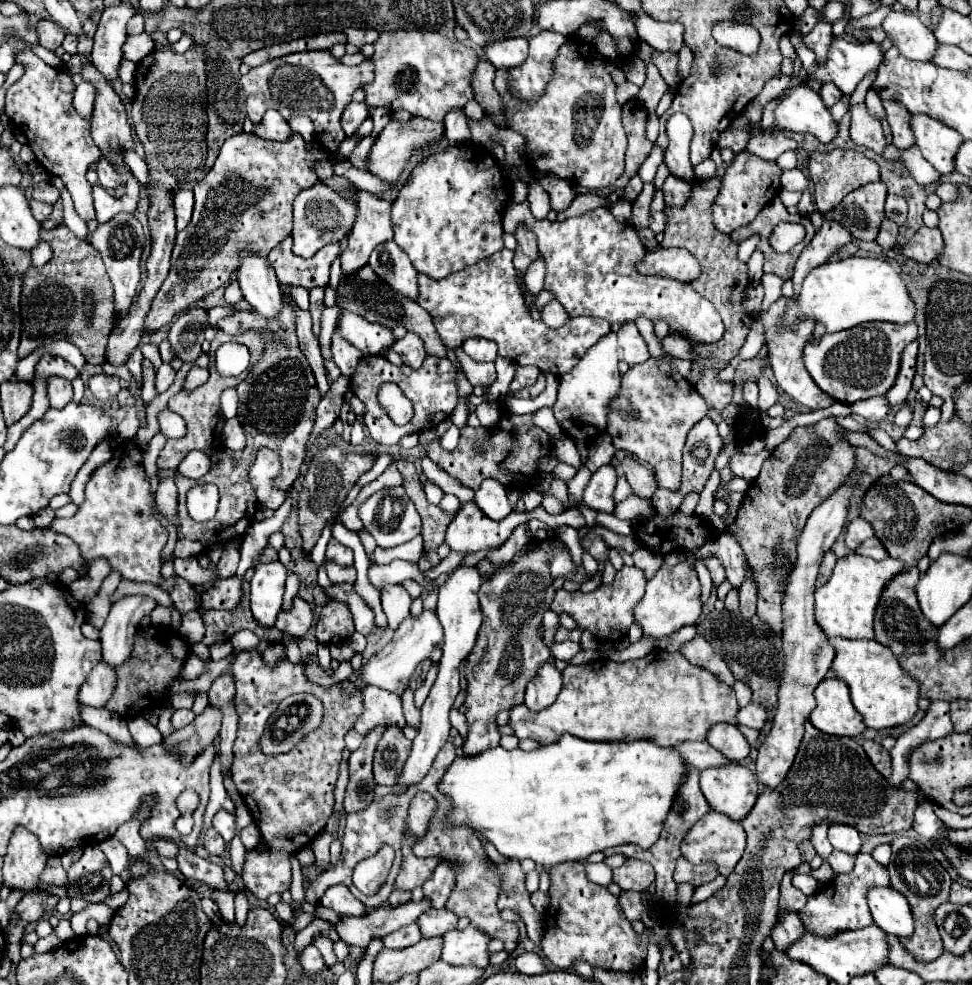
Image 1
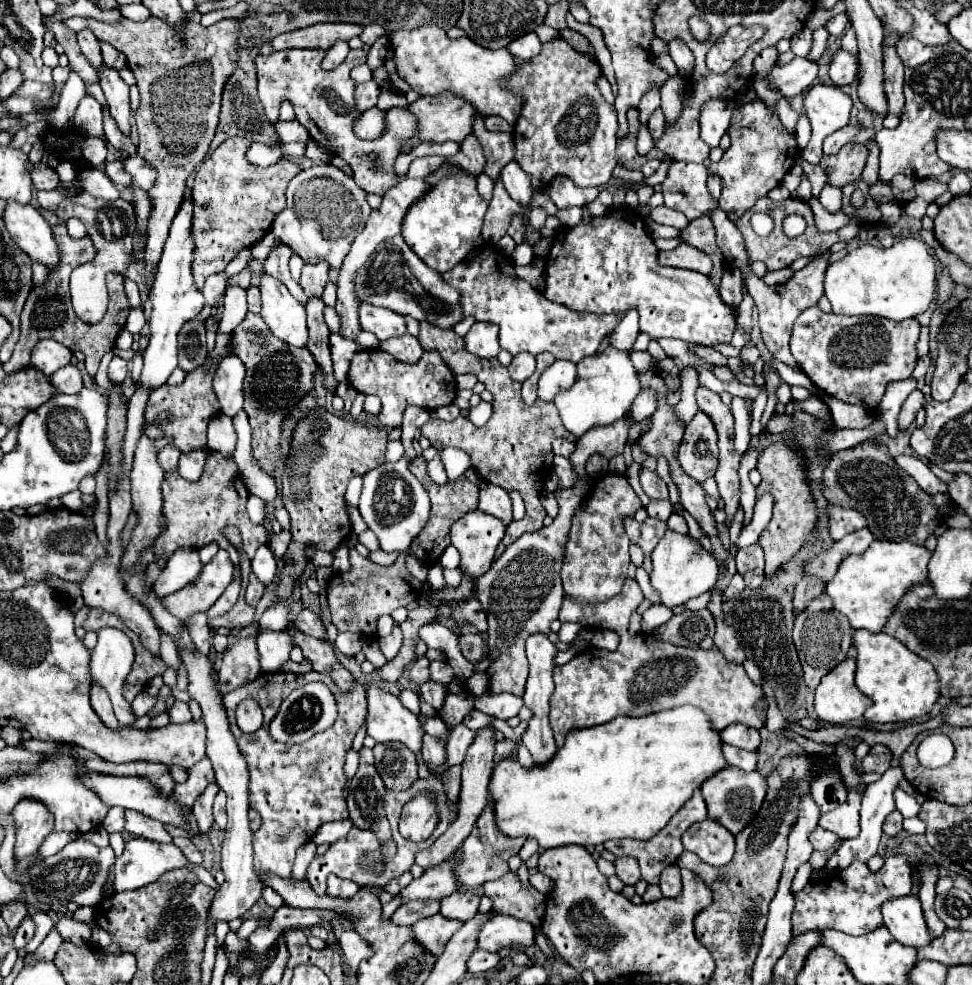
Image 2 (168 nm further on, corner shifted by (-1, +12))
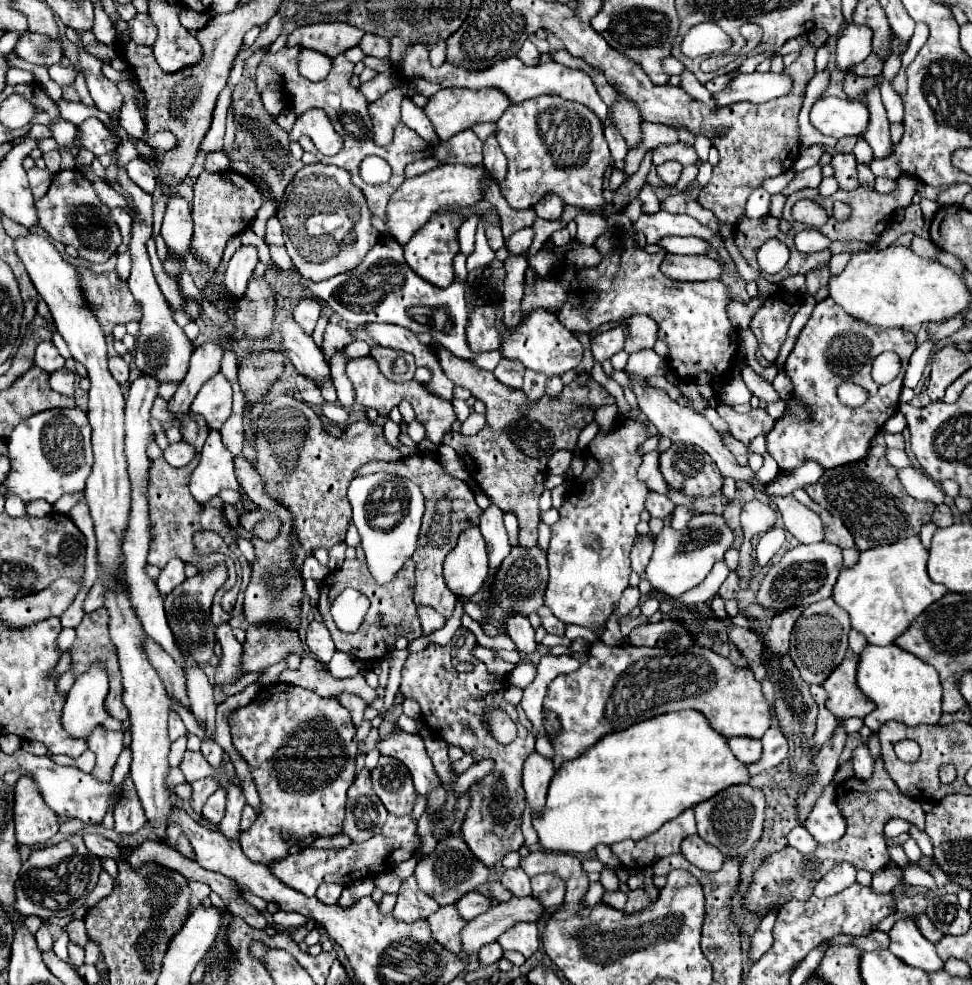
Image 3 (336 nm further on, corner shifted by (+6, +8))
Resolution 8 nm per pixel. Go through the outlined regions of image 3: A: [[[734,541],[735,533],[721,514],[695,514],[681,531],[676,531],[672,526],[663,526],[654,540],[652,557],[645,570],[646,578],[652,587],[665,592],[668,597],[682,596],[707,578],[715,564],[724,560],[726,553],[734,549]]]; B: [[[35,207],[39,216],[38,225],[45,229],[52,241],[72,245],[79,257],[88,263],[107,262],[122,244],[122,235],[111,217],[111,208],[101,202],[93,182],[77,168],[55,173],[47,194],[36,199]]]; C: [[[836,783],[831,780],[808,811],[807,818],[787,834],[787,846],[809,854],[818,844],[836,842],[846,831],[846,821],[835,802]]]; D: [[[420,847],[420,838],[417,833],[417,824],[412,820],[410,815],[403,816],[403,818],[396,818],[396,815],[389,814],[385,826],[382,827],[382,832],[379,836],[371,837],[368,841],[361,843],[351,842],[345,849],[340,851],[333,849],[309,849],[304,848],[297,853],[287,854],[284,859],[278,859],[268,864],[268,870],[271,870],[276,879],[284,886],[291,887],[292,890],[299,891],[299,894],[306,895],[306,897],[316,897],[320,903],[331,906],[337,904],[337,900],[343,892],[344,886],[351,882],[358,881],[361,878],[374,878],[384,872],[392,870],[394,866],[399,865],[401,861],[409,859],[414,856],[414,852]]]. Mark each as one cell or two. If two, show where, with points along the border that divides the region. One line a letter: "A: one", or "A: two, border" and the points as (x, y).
A: one
B: one
C: two, border (801, 822), (801, 825), (817, 844)
D: two, border (343, 886), (336, 882), (325, 881), (316, 889), (315, 896)

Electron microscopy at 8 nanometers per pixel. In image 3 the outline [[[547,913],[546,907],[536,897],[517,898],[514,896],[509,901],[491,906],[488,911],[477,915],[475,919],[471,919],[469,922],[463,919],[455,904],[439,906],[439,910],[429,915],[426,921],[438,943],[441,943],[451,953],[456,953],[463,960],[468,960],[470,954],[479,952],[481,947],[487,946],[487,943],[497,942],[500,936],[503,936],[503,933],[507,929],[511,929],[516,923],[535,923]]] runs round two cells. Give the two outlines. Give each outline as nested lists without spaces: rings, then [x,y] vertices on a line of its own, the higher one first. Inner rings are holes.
[[[514,896],[509,901],[491,906],[488,911],[467,922],[462,929],[460,957],[468,960],[470,954],[479,952],[487,943],[497,942],[516,923],[535,923],[547,913],[539,899],[532,896]]]
[[[455,904],[439,906],[439,910],[429,915],[426,921],[430,925],[434,939],[451,953],[460,956],[462,952],[460,934],[468,921],[463,919]]]

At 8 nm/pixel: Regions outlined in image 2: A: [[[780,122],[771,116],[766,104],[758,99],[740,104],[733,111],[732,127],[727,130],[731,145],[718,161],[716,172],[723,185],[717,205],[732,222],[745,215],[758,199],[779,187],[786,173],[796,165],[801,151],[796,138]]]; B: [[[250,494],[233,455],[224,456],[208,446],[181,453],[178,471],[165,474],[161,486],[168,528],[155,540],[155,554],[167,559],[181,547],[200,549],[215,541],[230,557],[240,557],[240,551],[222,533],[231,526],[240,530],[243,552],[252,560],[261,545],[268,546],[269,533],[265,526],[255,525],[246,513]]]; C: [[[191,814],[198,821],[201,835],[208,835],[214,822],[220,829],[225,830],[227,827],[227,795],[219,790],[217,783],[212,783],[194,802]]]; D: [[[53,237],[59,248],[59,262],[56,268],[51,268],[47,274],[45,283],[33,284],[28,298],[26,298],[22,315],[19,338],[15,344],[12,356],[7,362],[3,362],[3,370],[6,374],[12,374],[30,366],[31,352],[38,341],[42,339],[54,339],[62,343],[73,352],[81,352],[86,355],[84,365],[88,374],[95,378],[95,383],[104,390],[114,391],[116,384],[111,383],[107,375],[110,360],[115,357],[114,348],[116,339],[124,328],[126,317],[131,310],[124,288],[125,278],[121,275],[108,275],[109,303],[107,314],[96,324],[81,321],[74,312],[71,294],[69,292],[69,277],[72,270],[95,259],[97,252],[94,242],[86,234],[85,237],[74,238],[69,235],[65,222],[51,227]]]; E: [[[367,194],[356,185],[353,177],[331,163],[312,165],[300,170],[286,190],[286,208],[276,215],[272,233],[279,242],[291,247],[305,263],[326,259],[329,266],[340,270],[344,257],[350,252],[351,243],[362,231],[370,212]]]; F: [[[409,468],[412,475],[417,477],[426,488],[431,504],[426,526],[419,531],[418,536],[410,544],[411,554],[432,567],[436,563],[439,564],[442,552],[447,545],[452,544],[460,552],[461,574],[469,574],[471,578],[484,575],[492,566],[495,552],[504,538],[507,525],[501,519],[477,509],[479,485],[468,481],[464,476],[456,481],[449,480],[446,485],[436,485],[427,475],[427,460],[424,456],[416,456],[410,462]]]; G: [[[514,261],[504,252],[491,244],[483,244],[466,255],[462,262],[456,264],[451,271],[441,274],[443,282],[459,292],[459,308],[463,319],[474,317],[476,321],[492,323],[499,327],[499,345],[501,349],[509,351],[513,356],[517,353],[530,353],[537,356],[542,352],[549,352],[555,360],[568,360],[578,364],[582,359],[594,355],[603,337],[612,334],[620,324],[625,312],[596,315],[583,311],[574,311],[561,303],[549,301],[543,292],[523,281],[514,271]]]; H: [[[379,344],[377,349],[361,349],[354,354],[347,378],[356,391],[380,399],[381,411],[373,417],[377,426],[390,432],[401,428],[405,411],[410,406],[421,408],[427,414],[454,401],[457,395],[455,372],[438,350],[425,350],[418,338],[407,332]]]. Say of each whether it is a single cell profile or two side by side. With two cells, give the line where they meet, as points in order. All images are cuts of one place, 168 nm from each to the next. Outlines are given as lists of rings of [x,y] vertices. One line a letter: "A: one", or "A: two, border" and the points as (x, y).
A: one
B: two, border (209, 450), (205, 466), (201, 475), (196, 480), (191, 481), (183, 478), (177, 471)
C: two, border (218, 789), (212, 802), (212, 816), (215, 821)
D: two, border (113, 349), (111, 348), (101, 357), (94, 376)
E: one
F: two, border (476, 509), (462, 515), (449, 527), (448, 534), (451, 543)
G: one
H: two, border (379, 348), (389, 352), (402, 362), (410, 363), (416, 362), (425, 350)

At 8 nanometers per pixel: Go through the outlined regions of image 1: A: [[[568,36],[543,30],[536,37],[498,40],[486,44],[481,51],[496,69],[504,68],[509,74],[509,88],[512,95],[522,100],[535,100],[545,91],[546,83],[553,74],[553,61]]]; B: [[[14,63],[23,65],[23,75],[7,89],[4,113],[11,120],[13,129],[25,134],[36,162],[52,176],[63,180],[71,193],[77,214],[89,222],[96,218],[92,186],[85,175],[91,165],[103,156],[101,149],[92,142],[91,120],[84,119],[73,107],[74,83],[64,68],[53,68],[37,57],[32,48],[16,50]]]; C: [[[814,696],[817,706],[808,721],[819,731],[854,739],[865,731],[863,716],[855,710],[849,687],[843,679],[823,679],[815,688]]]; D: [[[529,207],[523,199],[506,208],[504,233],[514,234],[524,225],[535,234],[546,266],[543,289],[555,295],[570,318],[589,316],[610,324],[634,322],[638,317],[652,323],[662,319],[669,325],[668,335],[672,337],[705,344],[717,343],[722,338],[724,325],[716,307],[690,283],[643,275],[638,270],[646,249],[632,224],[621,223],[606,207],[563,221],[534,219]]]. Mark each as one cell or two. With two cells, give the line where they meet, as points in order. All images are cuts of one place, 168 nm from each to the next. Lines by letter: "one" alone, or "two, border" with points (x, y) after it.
A: two, border (528, 39), (528, 53), (525, 60), (518, 66), (512, 66), (507, 69)
B: one
C: one
D: one

